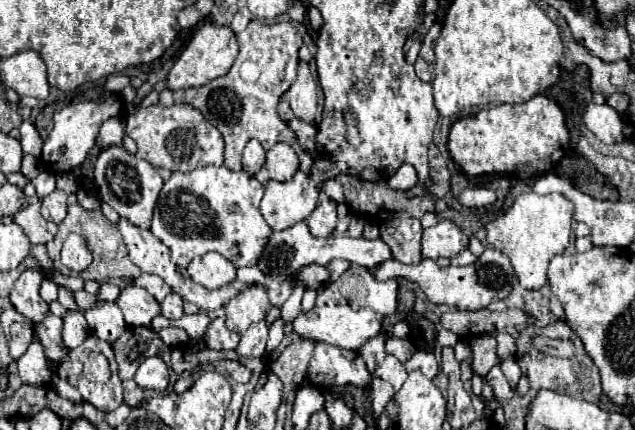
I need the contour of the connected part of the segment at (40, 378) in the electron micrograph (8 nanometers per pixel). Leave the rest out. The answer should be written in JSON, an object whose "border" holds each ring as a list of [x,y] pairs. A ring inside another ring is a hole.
{"border":[[[38,335],[30,343],[30,347],[26,349],[26,353],[16,363],[18,363],[20,379],[24,383],[28,383],[28,385],[48,385],[52,381],[52,373],[48,369],[44,347],[42,347]]]}

